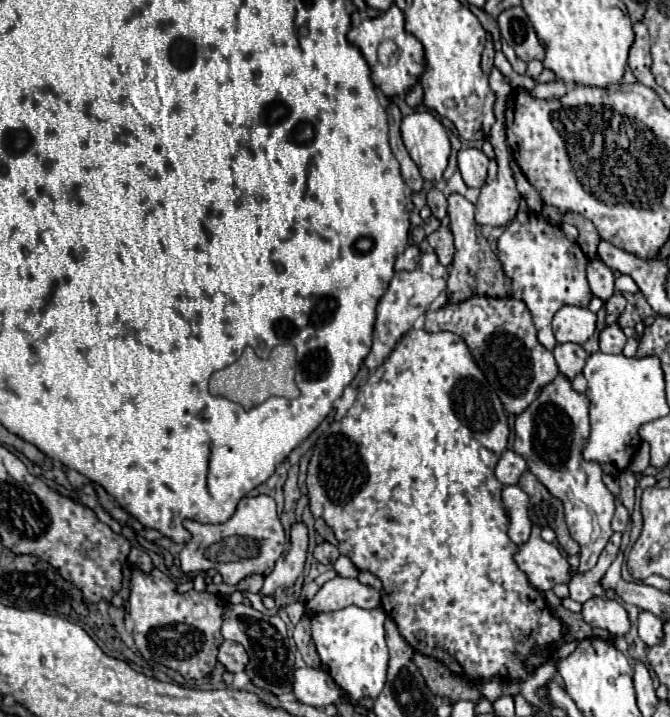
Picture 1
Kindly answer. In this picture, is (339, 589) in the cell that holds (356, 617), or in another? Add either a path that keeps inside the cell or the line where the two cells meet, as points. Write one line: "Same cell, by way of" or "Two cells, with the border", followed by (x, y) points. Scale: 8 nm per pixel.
Two cells, with the border (308, 616), (317, 614), (318, 612), (333, 612), (353, 605), (365, 609), (377, 609)

